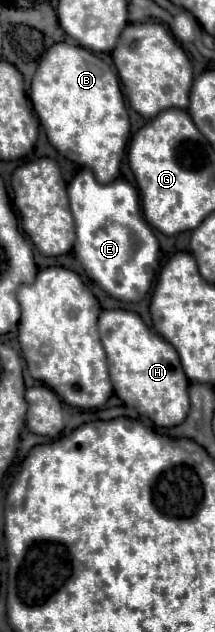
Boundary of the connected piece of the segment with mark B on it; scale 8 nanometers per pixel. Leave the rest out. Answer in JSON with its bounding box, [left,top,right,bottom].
[30,42,130,182]

